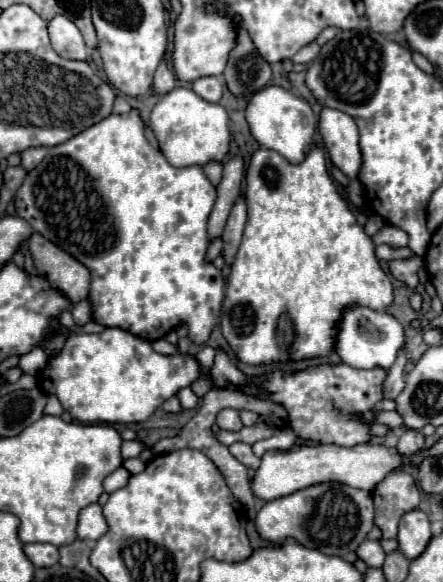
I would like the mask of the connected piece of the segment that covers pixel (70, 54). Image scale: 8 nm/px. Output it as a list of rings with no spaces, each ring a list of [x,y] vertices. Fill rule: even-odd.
[[[56,16],[54,20],[48,22],[48,32],[50,32],[50,42],[52,48],[68,60],[86,60],[88,48],[84,44],[84,38],[76,24],[64,16]]]

